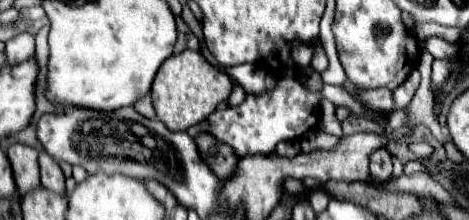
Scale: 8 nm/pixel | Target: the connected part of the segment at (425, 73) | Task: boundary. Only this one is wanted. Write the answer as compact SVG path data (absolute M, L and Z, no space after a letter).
M429 53L421 55L421 61L417 69L421 71L421 85L417 93L413 95L411 103L399 111L395 111L389 117L389 129L401 129L401 125L427 125L431 133L437 137L441 145L451 141L449 135L443 135L441 125L437 123L437 117L433 113L433 87L431 87L431 61L433 57Z

